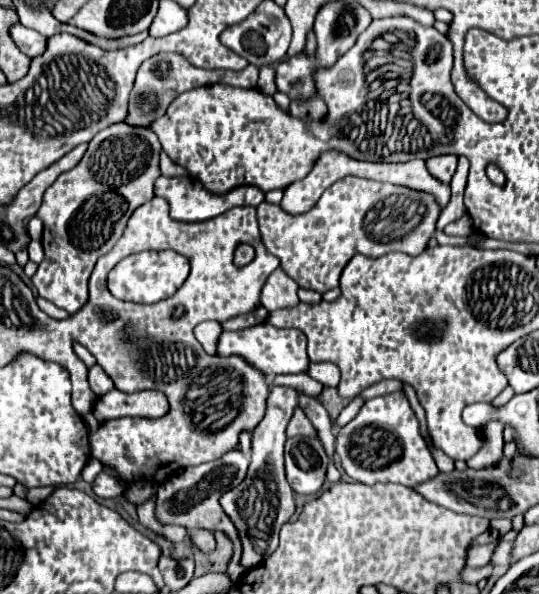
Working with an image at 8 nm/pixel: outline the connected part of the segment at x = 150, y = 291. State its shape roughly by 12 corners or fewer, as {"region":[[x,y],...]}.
{"region":[[142,251],[108,275],[114,297],[156,303],[190,271],[174,251]]}

